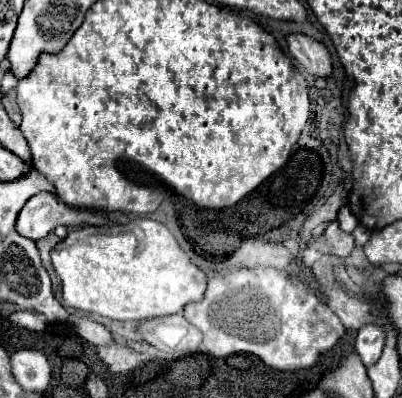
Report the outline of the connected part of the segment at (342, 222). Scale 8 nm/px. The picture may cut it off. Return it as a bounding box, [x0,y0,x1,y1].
[337,206,359,234]

